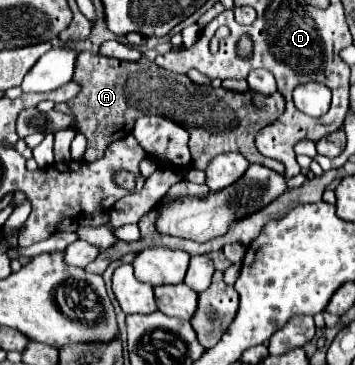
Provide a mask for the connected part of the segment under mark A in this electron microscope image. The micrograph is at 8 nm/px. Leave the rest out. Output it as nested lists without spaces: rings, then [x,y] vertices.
[[[90,51],[78,53],[72,81],[80,85],[80,93],[68,101],[68,107],[76,117],[74,129],[84,133],[88,139],[86,161],[100,159],[110,143],[130,135],[138,117],[160,115],[184,125],[190,133],[188,145],[192,151],[192,167],[198,171],[204,171],[216,155],[224,151],[238,151],[250,163],[284,173],[284,165],[280,161],[266,159],[254,143],[256,133],[282,115],[284,97],[280,93],[262,97],[254,91],[236,93],[222,87],[202,87],[192,83],[186,75],[170,73],[144,57],[140,61],[120,61],[100,53],[94,55]]]

